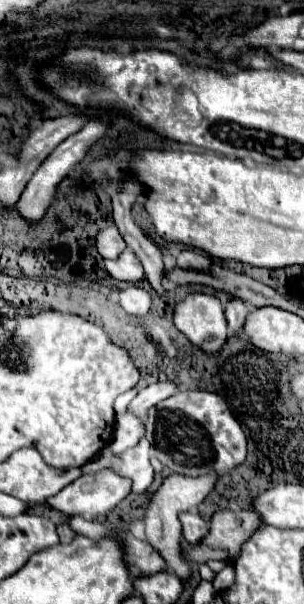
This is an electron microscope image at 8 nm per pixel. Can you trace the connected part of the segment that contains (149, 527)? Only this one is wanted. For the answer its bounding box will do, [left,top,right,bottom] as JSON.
[146,472,218,580]

